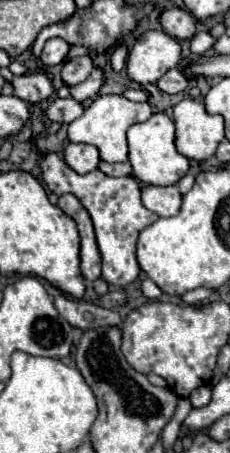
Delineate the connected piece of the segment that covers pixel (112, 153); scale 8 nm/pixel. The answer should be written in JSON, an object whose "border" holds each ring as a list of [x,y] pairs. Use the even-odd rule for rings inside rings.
{"border":[[[100,95],[92,101],[90,107],[84,109],[84,113],[68,123],[68,139],[70,143],[90,143],[98,147],[100,157],[108,163],[120,163],[128,159],[128,145],[126,145],[126,131],[134,123],[142,123],[152,115],[152,109],[148,103],[134,103],[128,101],[122,95]]]}

